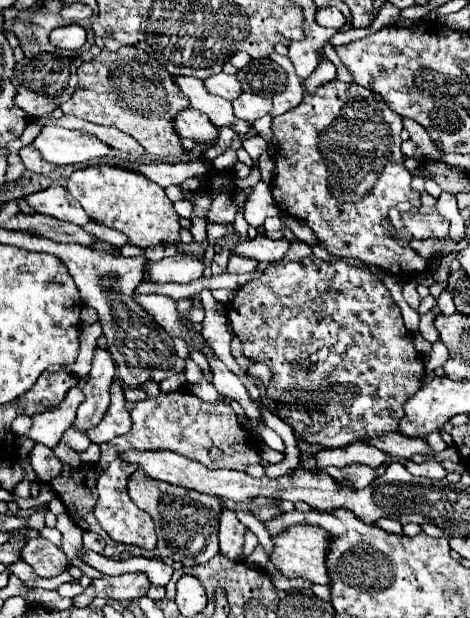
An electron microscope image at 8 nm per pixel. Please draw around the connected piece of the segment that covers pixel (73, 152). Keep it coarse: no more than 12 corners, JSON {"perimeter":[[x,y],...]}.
{"perimeter":[[44,126],[34,146],[54,166],[110,154],[96,136]]}

